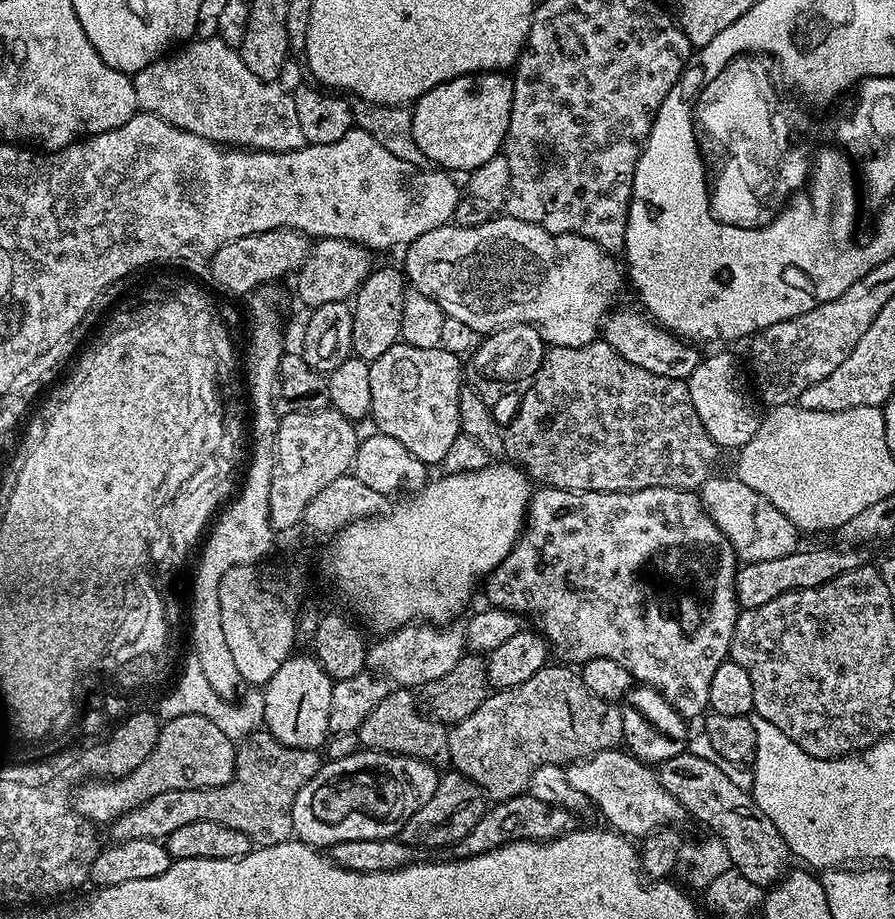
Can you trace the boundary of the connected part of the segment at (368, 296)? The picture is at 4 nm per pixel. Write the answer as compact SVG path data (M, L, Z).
M384 266L379 268L373 269L367 279L360 284L352 302L354 325L351 342L353 355L368 363L380 358L389 350L390 346L400 340L403 303L408 289L406 277L399 267Z

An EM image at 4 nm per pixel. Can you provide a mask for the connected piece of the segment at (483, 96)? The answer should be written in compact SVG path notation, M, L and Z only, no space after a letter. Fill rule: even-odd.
M503 71L476 72L473 76L447 80L415 101L412 108L414 142L418 142L418 150L422 150L433 165L467 174L501 155L511 109L512 76Z

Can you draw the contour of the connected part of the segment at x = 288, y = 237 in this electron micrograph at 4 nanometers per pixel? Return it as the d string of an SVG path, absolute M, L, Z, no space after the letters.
M276 228L273 232L259 232L234 242L226 242L212 256L210 273L212 280L224 292L232 296L244 296L255 293L263 284L268 284L286 272L295 274L306 262L310 251L309 237L292 228Z

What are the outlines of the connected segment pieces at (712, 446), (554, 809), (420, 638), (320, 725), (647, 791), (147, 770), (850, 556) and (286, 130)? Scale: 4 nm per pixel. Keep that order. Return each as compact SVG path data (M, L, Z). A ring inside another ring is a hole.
M597 338L586 346L549 347L544 354L541 368L532 378L531 384L520 400L519 411L503 429L503 455L511 463L521 467L537 485L550 488L561 488L571 492L633 492L647 488L683 488L699 490L713 475L718 449L716 443L706 434L706 426L702 426L702 418L698 418L698 410L694 410L694 402L690 402L690 390L682 380L662 378L658 374L650 374L650 370L642 370L642 366L634 366L634 362L626 362L618 350L614 350L603 338Z
M530 795L515 796L509 800L502 800L485 807L482 818L474 825L474 830L466 834L458 845L459 855L476 856L479 852L488 852L492 848L499 848L502 844L513 844L519 840L556 840L577 827L577 813L560 804L542 802Z
M413 622L406 624L402 628L396 629L387 638L380 638L377 644L373 643L366 654L365 669L374 676L387 678L393 685L407 688L409 690L419 690L426 682L434 682L434 678L442 678L442 674L450 674L454 666L466 654L464 642L464 628L452 628L456 626L433 626L428 622Z
M293 654L278 666L275 674L263 685L264 722L263 727L278 742L295 748L325 747L330 733L330 694L334 681L322 670L315 655L299 656Z
M619 747L608 748L605 752L599 752L567 765L566 771L570 786L574 786L574 790L581 792L589 805L594 808L596 806L600 810L601 814L608 819L607 827L609 829L619 832L622 836L643 838L650 835L651 832L656 832L662 826L676 826L679 825L680 819L685 819L684 807L662 787L659 775L644 761L639 760L637 756L627 750L621 750Z
M183 716L164 720L160 737L146 762L129 776L111 782L88 782L75 793L74 807L81 816L100 826L111 825L113 820L142 807L150 798L179 788L217 788L226 786L236 773L237 745L210 718Z
M844 546L848 548L808 548L797 550L786 554L782 558L770 558L770 562L754 562L744 564L736 574L736 599L741 609L757 608L766 606L770 598L778 598L778 594L786 594L794 590L806 590L807 588L817 588L842 574L852 572L855 568L861 568L866 563L866 556L863 556L861 549L856 546Z
M196 38L176 51L167 58L150 62L150 66L138 70L132 76L134 98L139 111L154 114L170 122L175 128L198 134L229 148L293 152L304 147L306 141L302 134L302 126L298 126L298 110L294 110L292 93L280 87L279 83L257 78L246 67L246 62L242 62L237 49L226 46L226 42L219 38Z

